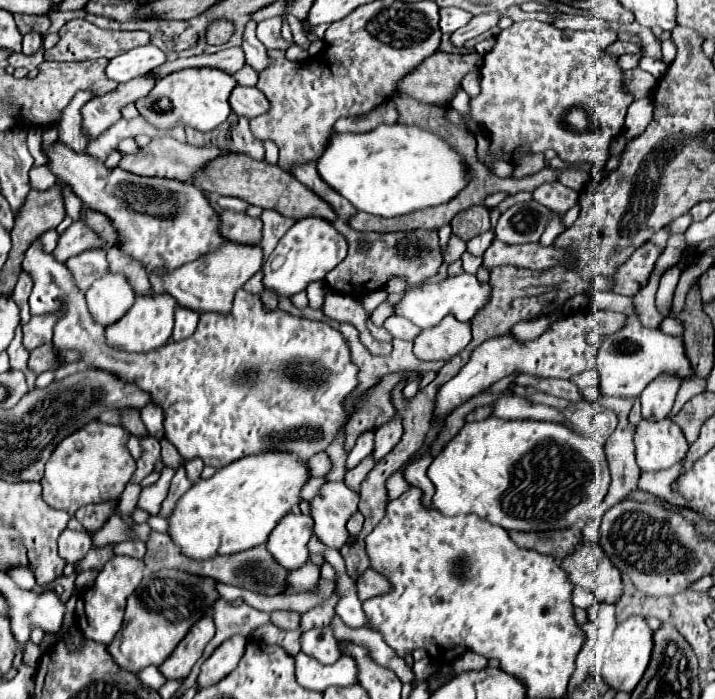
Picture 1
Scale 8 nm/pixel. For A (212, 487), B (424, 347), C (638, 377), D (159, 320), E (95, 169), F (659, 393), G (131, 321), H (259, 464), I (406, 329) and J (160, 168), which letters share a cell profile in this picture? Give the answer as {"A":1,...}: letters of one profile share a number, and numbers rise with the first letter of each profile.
{"A":1,"B":2,"C":3,"D":4,"E":5,"F":6,"G":4,"H":1,"I":7,"J":8}

